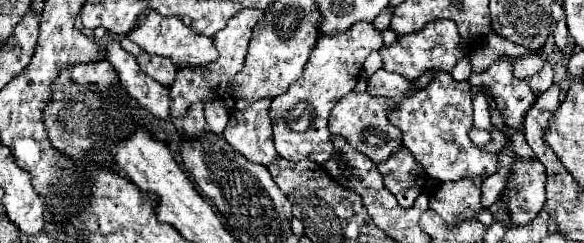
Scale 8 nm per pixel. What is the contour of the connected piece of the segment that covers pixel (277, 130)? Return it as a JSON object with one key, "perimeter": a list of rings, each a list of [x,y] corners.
{"perimeter":[[[358,23],[346,33],[334,37],[318,37],[318,43],[310,53],[302,77],[294,85],[290,85],[290,89],[284,95],[274,97],[270,105],[274,143],[280,157],[288,161],[310,159],[318,165],[332,159],[334,145],[330,141],[328,131],[330,109],[338,103],[338,99],[342,99],[354,89],[362,69],[362,61],[368,57],[368,53],[380,47],[382,35],[374,29],[372,23]]]}

